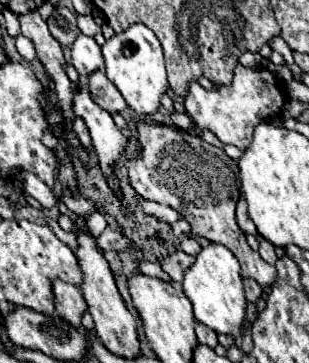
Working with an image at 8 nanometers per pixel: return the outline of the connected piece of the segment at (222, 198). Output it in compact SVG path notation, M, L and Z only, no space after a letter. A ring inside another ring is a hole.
M136 121L136 133L138 133L138 157L126 161L128 183L134 187L134 191L148 201L156 201L160 205L176 209L180 213L180 219L190 223L190 235L206 237L212 243L226 245L238 259L242 267L240 271L242 277L252 277L254 281L260 283L260 287L270 287L276 279L276 269L268 265L256 251L250 249L250 245L246 243L246 235L236 223L236 201L240 197L238 179L236 179L238 165L222 149L200 139L200 135L190 135L176 127L150 125L146 121Z

